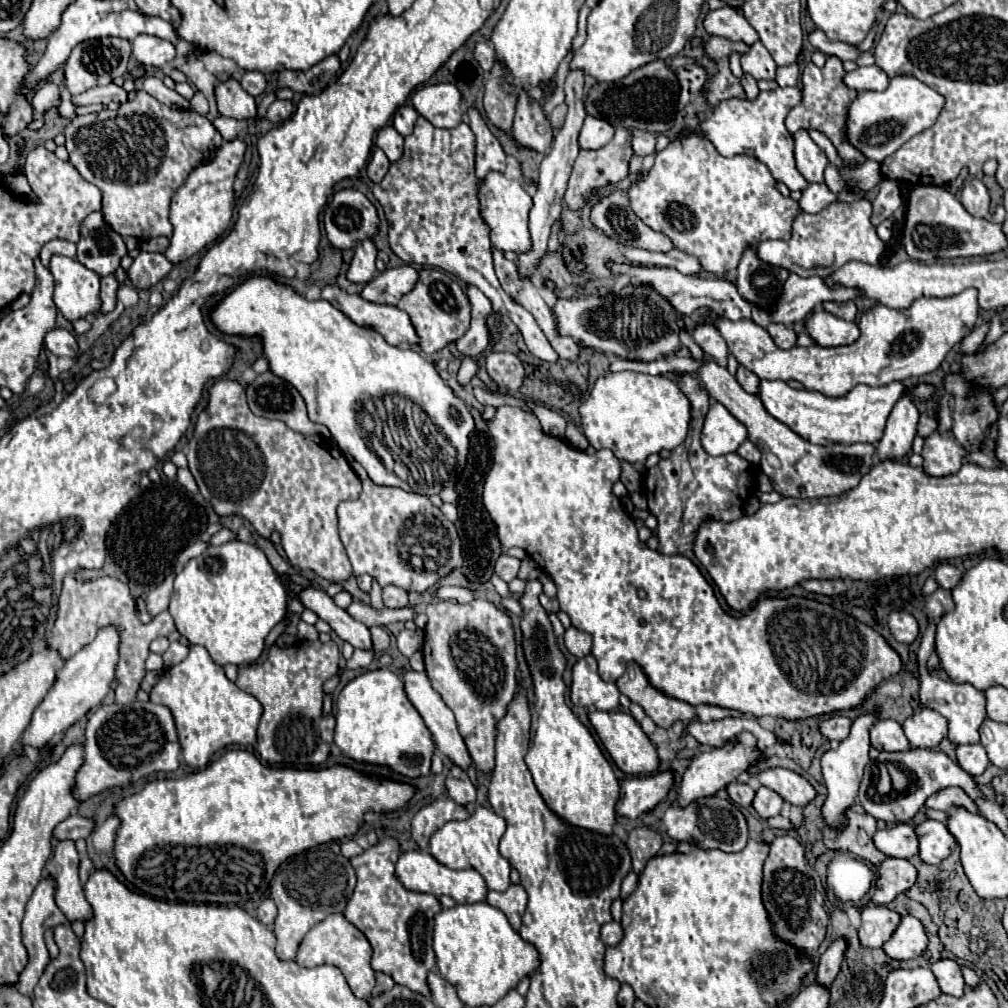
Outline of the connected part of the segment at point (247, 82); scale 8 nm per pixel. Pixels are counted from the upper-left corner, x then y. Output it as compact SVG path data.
M246 72L246 74L242 76L240 84L242 84L242 88L244 88L250 96L254 96L254 98L262 96L264 90L266 90L266 78L264 78L262 72Z

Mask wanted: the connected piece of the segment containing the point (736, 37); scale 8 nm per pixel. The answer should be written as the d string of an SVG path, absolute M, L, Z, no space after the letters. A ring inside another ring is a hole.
M732 8L712 10L704 20L704 28L712 36L722 36L734 42L744 42L748 46L758 42L758 32L754 32L748 20Z

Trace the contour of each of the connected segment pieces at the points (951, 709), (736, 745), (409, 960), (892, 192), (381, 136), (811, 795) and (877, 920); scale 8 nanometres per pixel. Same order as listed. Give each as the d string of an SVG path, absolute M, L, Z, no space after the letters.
M928 620L928 630L922 636L922 642L920 642L920 648L917 652L920 674L918 698L920 698L922 706L936 710L938 714L942 714L948 720L948 740L952 744L976 744L978 742L978 728L986 718L986 710L984 710L986 698L980 690L976 690L970 684L954 684L950 680L942 680L942 678L930 674L926 663L932 653L932 646L934 646L934 632L936 632L936 624L934 624L934 620Z
M744 732L742 736L738 736L734 742L728 742L722 748L716 748L712 752L702 752L700 756L696 756L690 766L686 768L680 788L678 788L678 796L676 796L676 804L686 808L686 804L698 800L698 798L706 798L706 796L714 796L718 790L726 788L730 782L736 780L736 776L744 770L748 770L750 764L754 764L756 760L764 758L764 754L758 750L754 736L750 736L748 732Z
M388 836L366 848L360 856L350 858L358 882L352 898L348 900L344 916L372 944L372 968L376 972L384 972L396 984L408 986L414 992L430 996L426 976L436 966L436 956L432 950L432 918L442 908L436 896L418 894L402 888L402 882L394 876L394 864L400 852L402 850L398 840Z
M882 180L880 184L880 192L876 196L876 200L872 202L872 224L878 226L880 222L884 222L886 218L890 218L894 212L902 208L904 201L900 196L900 188L898 182L894 180Z
M388 124L388 126L380 128L380 132L376 136L376 146L380 146L386 152L386 156L388 156L390 162L396 162L402 156L404 138L396 132L396 128L392 124Z
M768 768L760 770L756 778L762 786L774 790L778 796L782 796L784 802L790 802L794 806L804 808L808 802L816 798L816 790L810 786L810 782L792 770Z
M866 906L860 918L862 926L858 930L858 938L866 948L880 948L900 922L900 914L886 906Z

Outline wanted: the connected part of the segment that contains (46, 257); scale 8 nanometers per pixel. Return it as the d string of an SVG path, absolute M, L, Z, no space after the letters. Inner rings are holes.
M50 240L50 242L46 242L46 244L42 246L42 250L40 250L40 260L42 260L42 264L48 266L48 264L50 264L50 258L52 258L54 254L64 254L64 256L74 258L74 256L76 256L76 246L74 246L72 242L68 242L68 240Z

